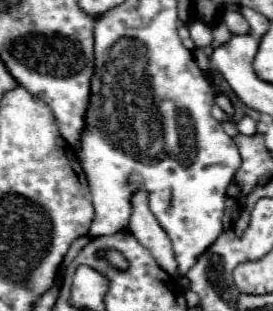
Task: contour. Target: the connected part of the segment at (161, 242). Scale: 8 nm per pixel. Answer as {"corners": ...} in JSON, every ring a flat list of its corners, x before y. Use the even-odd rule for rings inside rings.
{"corners":[[135,191,131,197,131,203,133,203,133,213,131,213,131,223,129,223,131,233,137,235,137,241,151,251,151,255,161,265,161,269,169,271,169,275,175,277,177,261,171,249,171,241,167,233,161,229,161,225,155,221,153,213,149,211,147,193]]}

